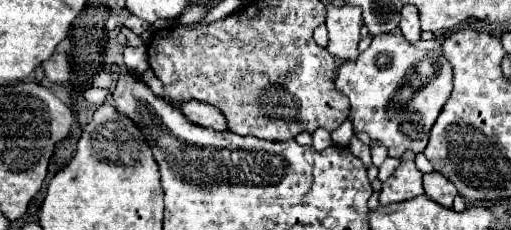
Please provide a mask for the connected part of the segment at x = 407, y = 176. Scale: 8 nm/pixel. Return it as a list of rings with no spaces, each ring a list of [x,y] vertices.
[[[401,162],[399,168],[391,174],[391,178],[383,184],[379,202],[387,206],[393,202],[405,202],[409,198],[421,196],[423,194],[421,178],[423,172],[415,166],[415,162]]]

